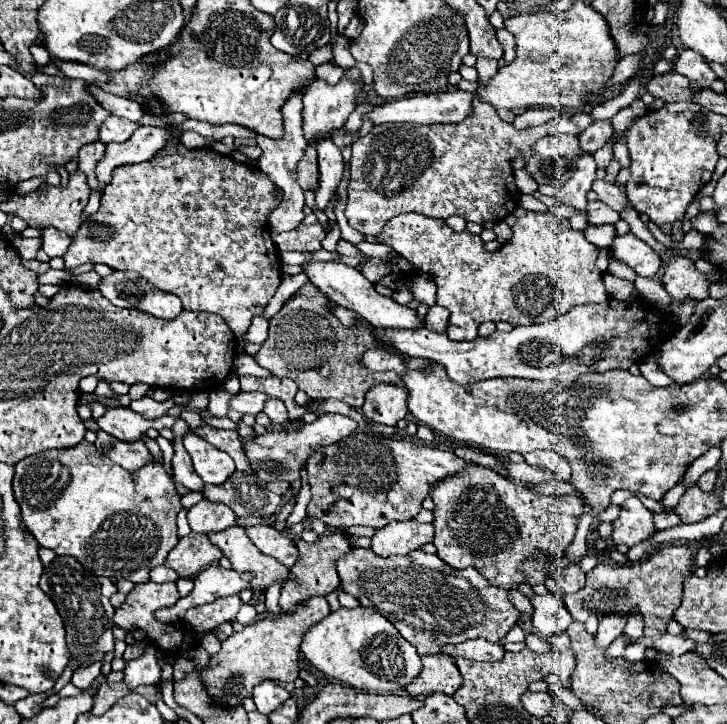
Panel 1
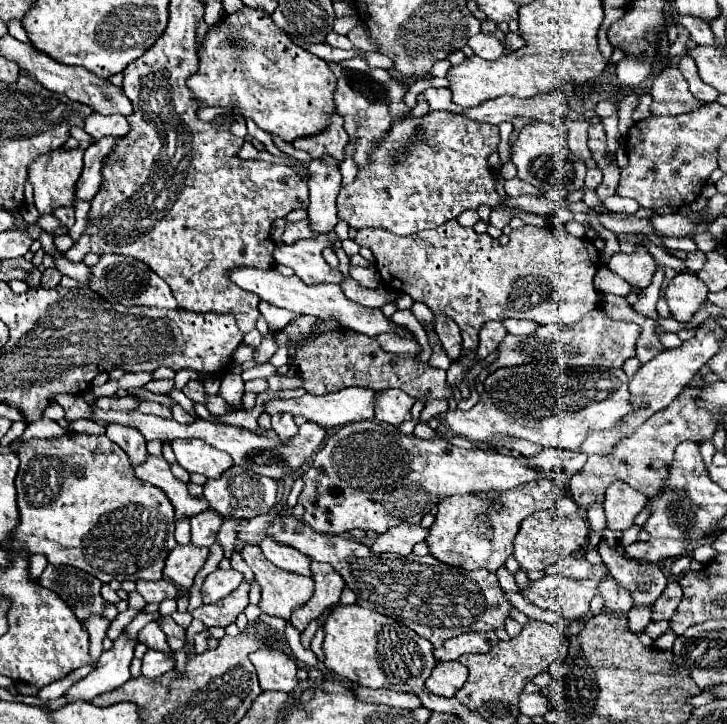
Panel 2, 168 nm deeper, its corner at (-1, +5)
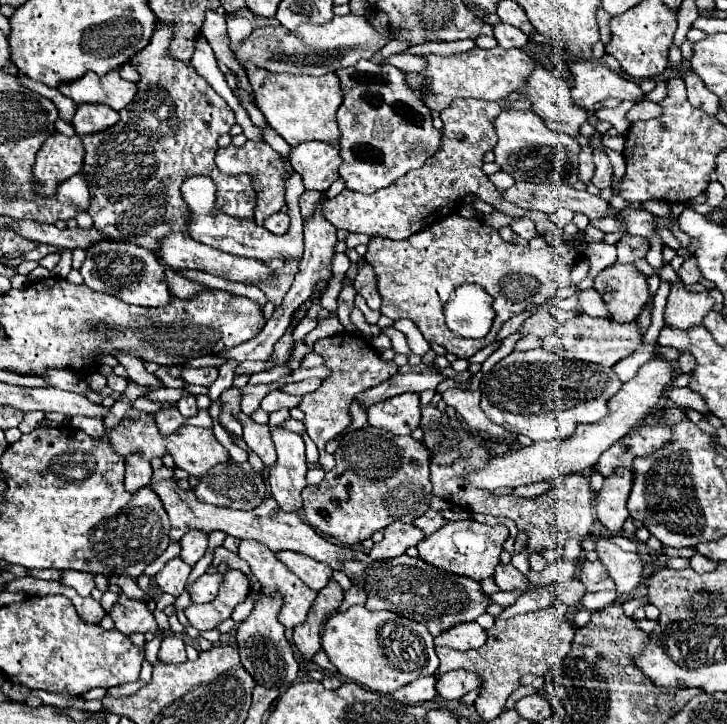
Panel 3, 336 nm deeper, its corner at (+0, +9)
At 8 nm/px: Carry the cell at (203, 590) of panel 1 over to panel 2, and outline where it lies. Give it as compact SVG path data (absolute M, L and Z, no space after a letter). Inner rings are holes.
M215 570L215 572L211 572L205 578L203 586L201 586L203 604L211 604L211 602L217 602L217 600L225 598L241 582L243 582L243 574L241 572L235 572L235 570Z

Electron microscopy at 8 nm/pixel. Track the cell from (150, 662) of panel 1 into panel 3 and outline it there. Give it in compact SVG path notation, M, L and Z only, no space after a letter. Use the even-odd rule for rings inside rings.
M164 636L160 652L158 652L158 660L164 662L164 664L168 664L168 662L172 662L172 664L184 662L186 660L186 650L184 650L182 638L178 638L178 636Z

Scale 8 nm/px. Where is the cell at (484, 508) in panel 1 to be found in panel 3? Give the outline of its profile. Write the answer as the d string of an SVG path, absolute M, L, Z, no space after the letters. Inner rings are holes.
M450 520L440 530L426 536L416 548L420 558L424 558L432 566L438 566L454 574L464 574L476 580L486 580L488 576L494 574L496 564L500 564L500 552L506 540L508 528L504 524L486 526L476 520Z

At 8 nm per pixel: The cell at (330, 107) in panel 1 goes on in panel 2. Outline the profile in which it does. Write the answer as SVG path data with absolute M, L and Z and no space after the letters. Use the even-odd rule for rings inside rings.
M333 114L327 130L323 130L321 134L315 134L315 136L299 138L293 142L293 146L309 152L309 156L313 160L323 158L325 154L333 154L333 158L337 158L337 164L341 164L345 158L347 142L349 142L349 136L343 130L343 118L339 114Z

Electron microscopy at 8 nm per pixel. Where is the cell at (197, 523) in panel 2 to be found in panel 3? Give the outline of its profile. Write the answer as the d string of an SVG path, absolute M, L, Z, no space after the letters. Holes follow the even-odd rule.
M190 530L188 534L184 534L180 544L182 544L180 558L184 558L184 562L194 566L208 548L208 534L202 530Z

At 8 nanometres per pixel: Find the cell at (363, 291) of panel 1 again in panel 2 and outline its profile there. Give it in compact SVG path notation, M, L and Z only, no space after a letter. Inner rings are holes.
M320 234L314 239L301 239L301 242L295 244L279 242L273 248L273 260L275 264L293 268L295 276L301 278L305 284L341 284L341 272L331 268L321 256L321 250L325 248L323 243L331 243L327 234Z

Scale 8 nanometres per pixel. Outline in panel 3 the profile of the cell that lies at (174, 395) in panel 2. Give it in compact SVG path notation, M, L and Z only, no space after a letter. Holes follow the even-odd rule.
M124 354L124 356L116 356L116 360L126 368L128 378L130 378L134 384L144 386L144 388L150 388L150 390L160 390L160 388L164 388L164 384L162 384L160 378L156 378L156 376L150 374L150 372L146 372L144 362L140 362L140 358L136 360L134 356Z

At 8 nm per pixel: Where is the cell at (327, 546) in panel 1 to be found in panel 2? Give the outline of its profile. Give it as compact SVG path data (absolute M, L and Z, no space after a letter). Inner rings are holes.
M311 562L311 566L313 566L313 580L315 580L315 594L303 608L297 608L289 618L289 624L295 626L299 632L303 632L311 620L319 618L323 610L335 606L345 586L343 578L329 564Z

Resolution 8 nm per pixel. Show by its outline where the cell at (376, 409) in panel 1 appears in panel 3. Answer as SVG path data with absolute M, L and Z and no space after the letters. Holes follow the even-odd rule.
M398 394L368 410L368 422L376 428L384 428L392 434L410 434L422 418L420 396Z

